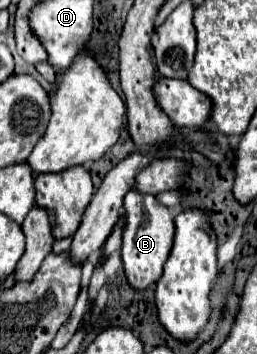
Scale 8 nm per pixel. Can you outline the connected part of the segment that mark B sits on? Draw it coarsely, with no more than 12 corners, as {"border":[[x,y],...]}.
{"border":[[126,193],[122,261],[134,289],[162,277],[174,241],[170,211]]}

